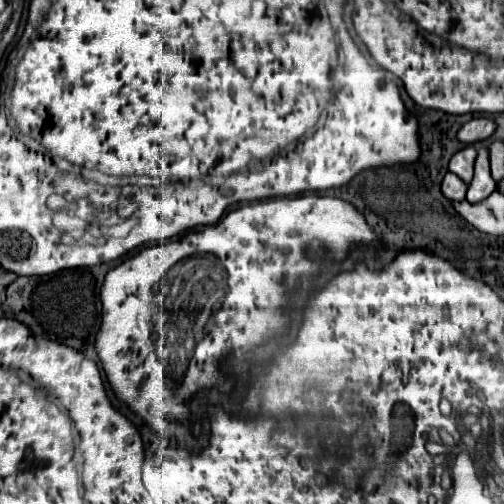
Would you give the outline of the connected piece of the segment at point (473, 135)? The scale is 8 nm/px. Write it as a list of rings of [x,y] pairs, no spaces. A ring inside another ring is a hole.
[[[473,118],[467,124],[463,124],[463,128],[457,132],[457,140],[463,144],[473,144],[477,140],[485,140],[493,134],[495,130],[495,122],[487,120],[487,118]]]

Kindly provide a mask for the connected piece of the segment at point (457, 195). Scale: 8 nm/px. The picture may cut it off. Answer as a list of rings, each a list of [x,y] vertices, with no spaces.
[[[447,172],[443,178],[443,184],[441,184],[441,192],[449,200],[465,200],[467,184],[463,180],[459,180],[459,176],[455,176],[453,172]]]

